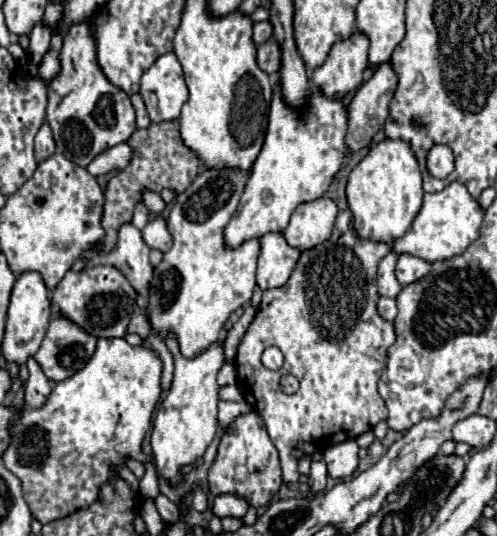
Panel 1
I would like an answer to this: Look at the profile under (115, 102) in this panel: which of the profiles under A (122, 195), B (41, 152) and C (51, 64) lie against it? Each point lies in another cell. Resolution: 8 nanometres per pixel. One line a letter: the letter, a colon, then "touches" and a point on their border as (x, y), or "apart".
A: touches (131, 134)
B: touches (52, 135)
C: touches (59, 61)

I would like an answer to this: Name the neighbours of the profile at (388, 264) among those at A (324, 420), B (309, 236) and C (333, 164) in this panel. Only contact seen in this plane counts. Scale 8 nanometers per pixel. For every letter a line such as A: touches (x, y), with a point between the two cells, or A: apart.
A: touches (376, 274)
B: apart
C: apart

